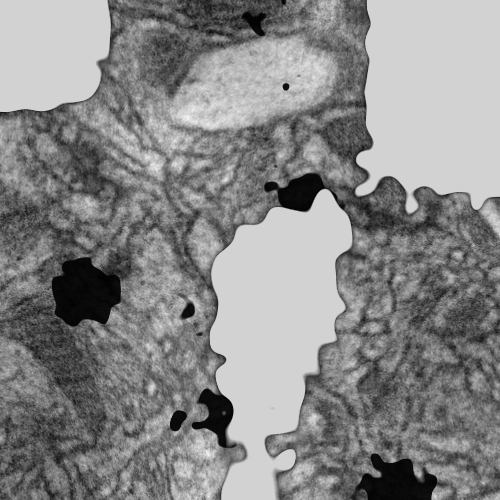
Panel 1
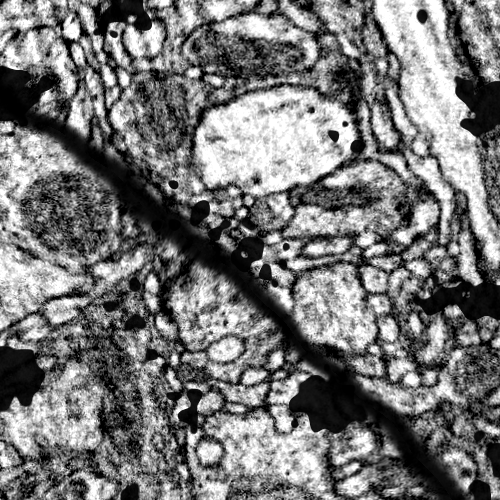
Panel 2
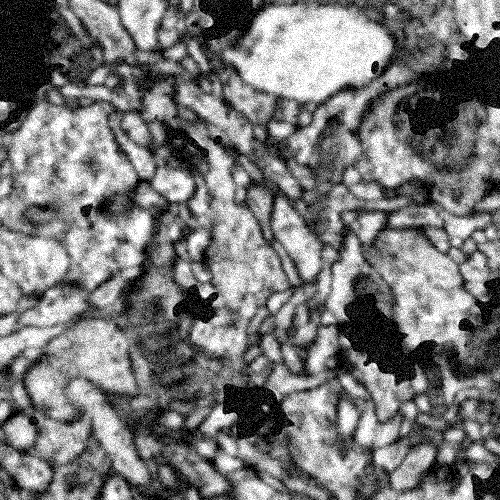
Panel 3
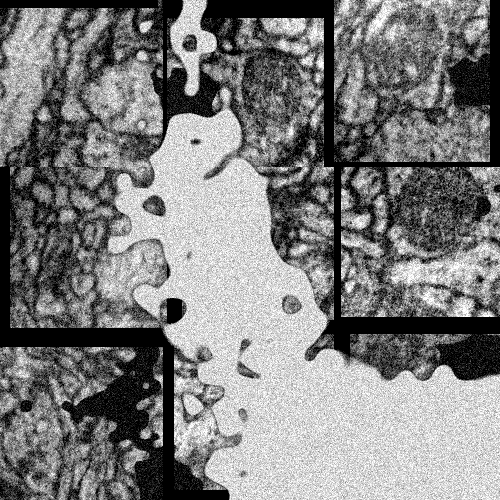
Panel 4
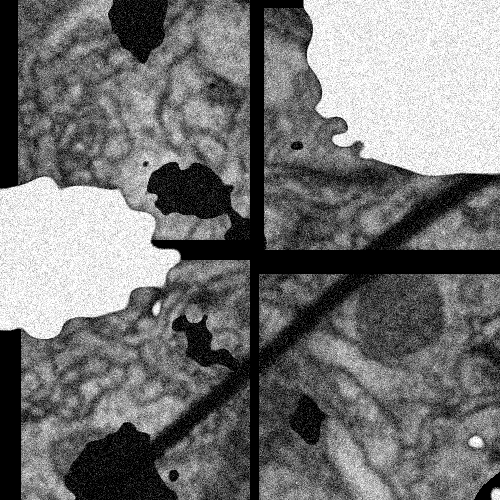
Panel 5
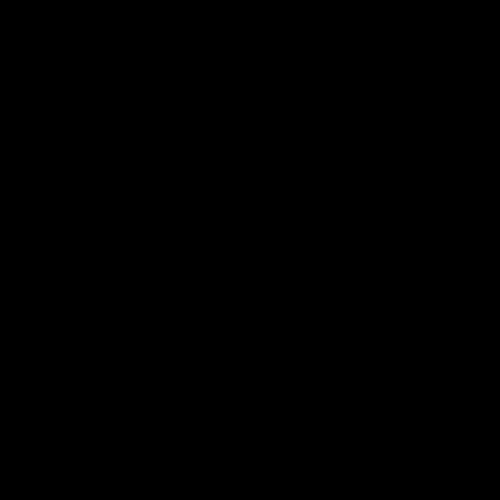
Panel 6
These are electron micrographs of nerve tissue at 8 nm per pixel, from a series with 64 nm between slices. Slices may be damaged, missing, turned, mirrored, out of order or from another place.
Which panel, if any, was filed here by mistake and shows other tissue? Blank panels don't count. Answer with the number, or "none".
none

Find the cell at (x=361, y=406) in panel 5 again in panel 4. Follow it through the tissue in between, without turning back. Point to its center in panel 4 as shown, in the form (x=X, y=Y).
(x=461, y=310)

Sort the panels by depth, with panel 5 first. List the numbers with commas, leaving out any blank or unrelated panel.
5, 4, 2, 1, 3

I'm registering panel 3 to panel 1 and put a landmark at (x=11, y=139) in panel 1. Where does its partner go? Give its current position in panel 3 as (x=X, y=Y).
(x=103, y=124)

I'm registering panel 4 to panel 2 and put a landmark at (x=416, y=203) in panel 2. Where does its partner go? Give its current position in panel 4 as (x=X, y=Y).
(x=56, y=166)

